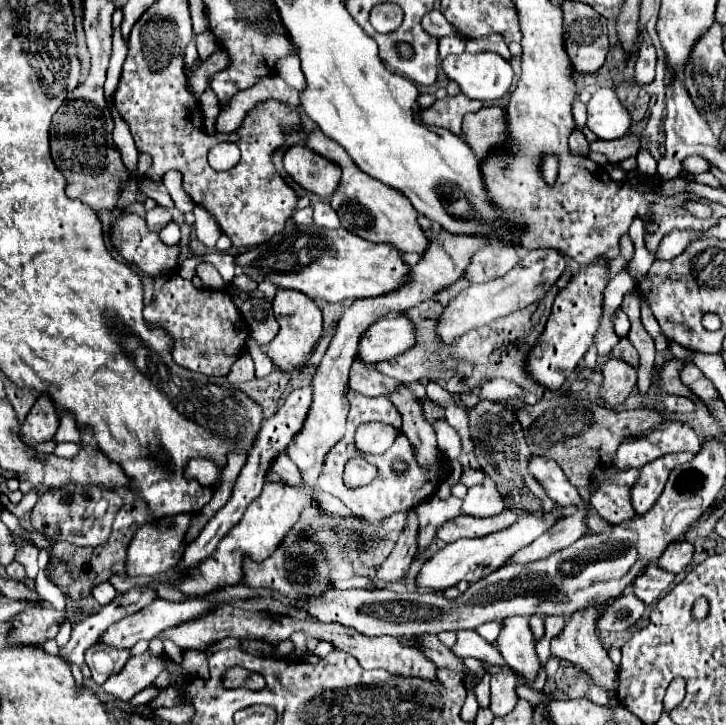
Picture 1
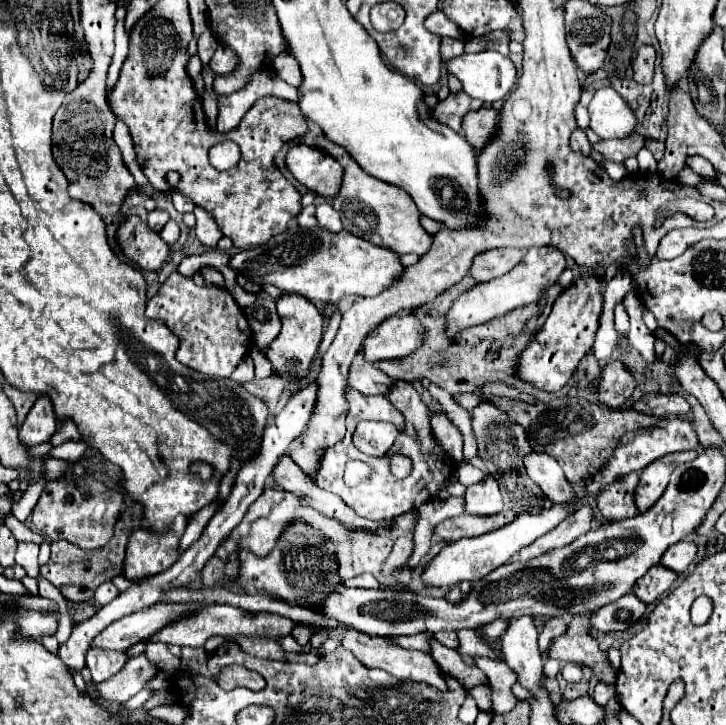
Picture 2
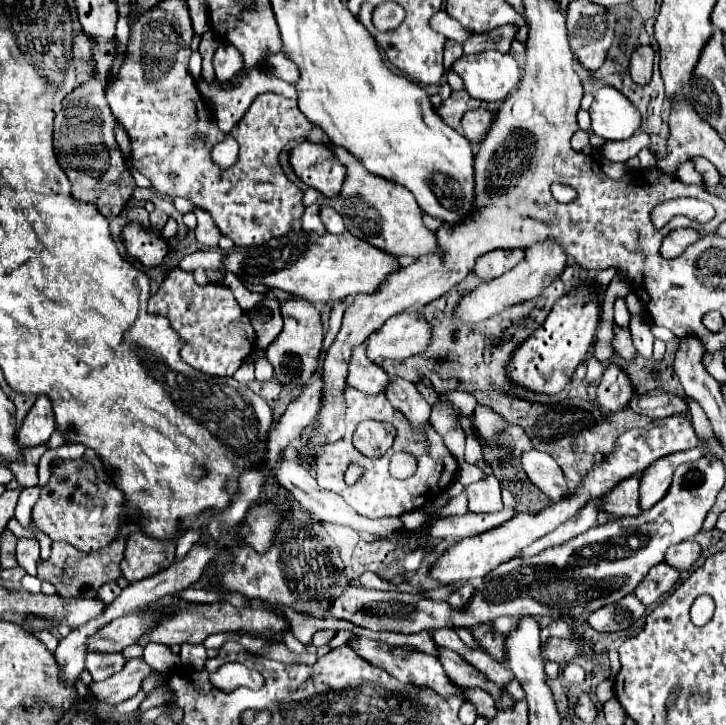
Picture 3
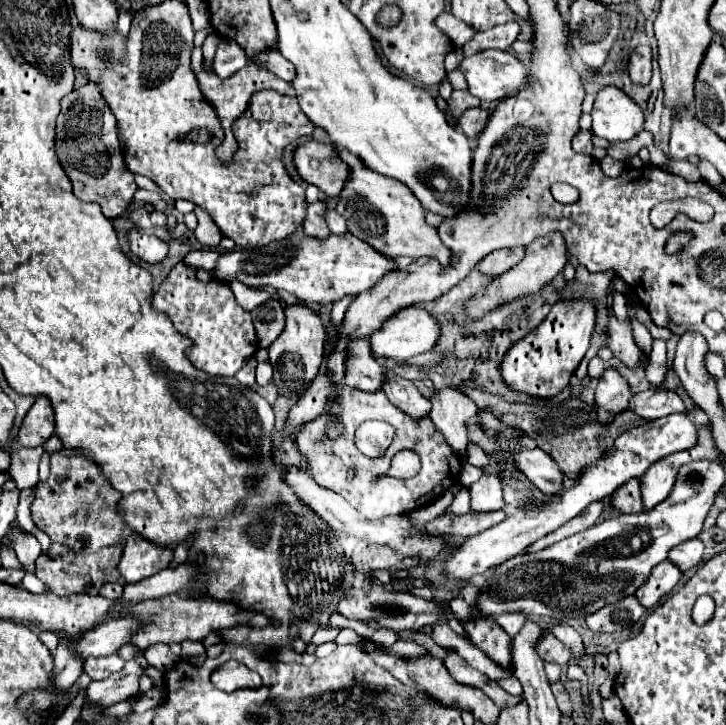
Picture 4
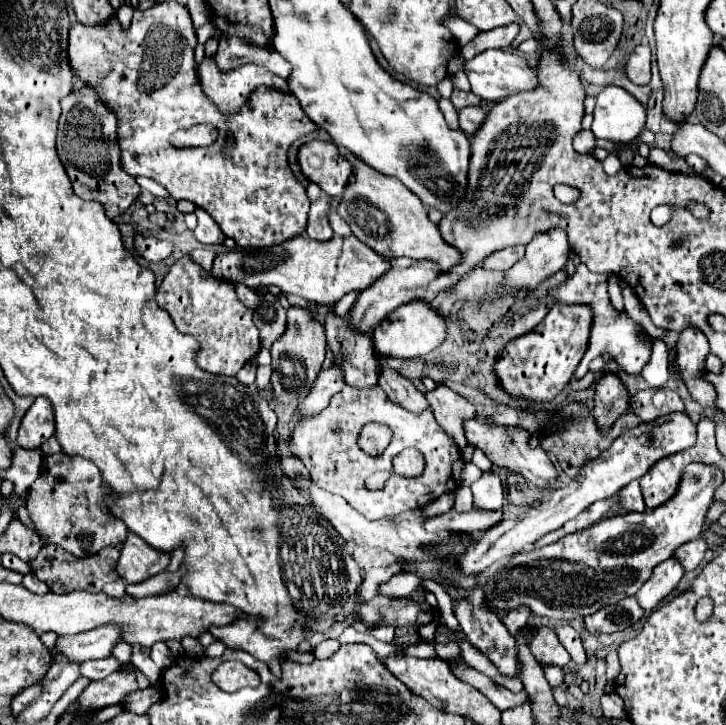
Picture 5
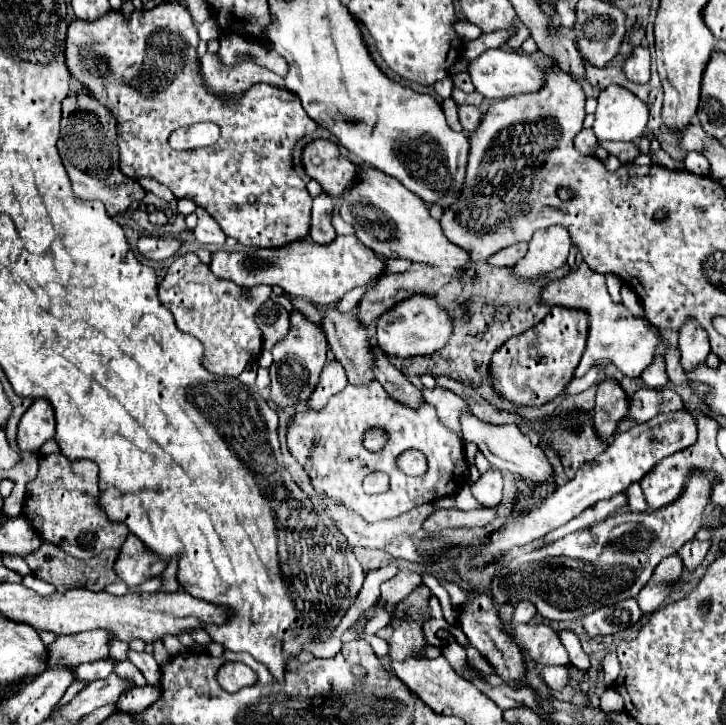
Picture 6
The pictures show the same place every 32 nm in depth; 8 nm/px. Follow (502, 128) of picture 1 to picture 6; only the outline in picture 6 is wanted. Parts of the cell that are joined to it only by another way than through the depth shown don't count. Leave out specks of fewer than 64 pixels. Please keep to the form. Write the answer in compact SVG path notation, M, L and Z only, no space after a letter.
M458 106L458 116L460 116L460 124L466 132L474 132L474 128L480 124L482 120L482 112L476 106Z

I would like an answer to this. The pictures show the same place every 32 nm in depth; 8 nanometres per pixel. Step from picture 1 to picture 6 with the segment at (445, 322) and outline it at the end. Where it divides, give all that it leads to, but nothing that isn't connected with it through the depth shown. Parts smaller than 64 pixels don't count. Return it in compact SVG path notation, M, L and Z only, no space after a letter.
M556 224L546 230L538 230L530 240L530 248L524 260L514 266L514 274L534 278L538 274L552 272L566 264L570 248L570 232L564 226Z

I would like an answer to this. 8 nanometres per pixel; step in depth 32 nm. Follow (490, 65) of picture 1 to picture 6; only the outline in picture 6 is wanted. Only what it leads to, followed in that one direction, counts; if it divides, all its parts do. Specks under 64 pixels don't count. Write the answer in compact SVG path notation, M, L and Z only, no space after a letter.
M504 48L486 50L482 56L478 56L476 60L472 60L468 64L468 74L472 76L476 92L480 92L482 96L486 96L488 100L492 100L492 98L510 98L510 96L518 96L518 94L528 94L528 92L536 92L538 88L544 86L542 84L544 70L534 60L530 60L522 52L504 50Z

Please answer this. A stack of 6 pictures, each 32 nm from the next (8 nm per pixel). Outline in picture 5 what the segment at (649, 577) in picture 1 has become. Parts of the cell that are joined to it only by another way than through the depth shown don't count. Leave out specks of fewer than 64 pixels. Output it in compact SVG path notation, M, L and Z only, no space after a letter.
M674 556L660 562L656 566L656 572L652 572L652 580L648 580L648 584L644 584L644 588L640 588L640 592L636 594L638 604L646 612L658 608L662 600L678 586L682 576L684 576L684 568Z

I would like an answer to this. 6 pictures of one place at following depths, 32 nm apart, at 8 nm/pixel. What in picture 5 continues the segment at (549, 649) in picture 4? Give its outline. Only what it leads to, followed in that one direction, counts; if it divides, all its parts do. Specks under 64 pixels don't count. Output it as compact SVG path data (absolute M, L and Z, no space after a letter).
M522 626L518 630L518 636L526 636L526 644L534 658L540 664L556 664L566 666L570 660L570 654L562 646L555 632L547 627L538 627L535 631L530 626Z

